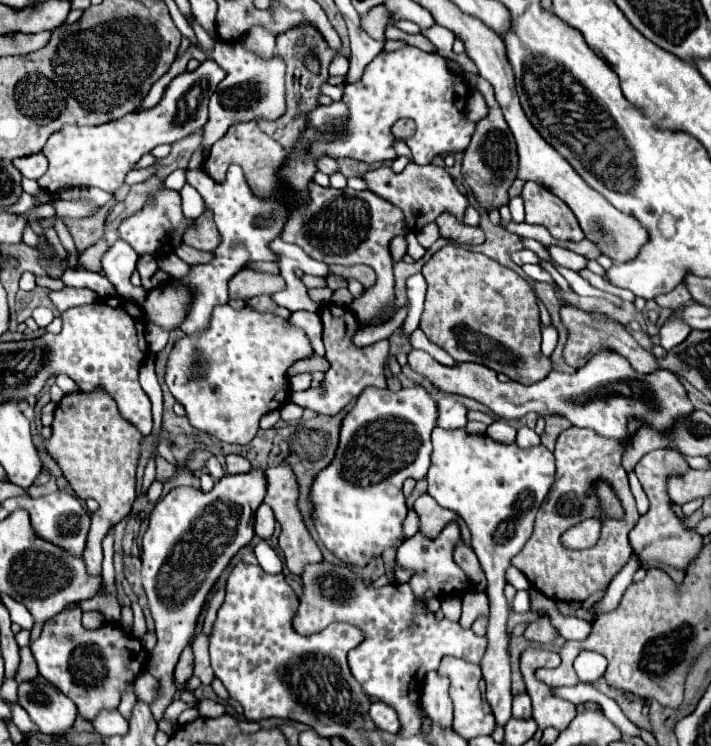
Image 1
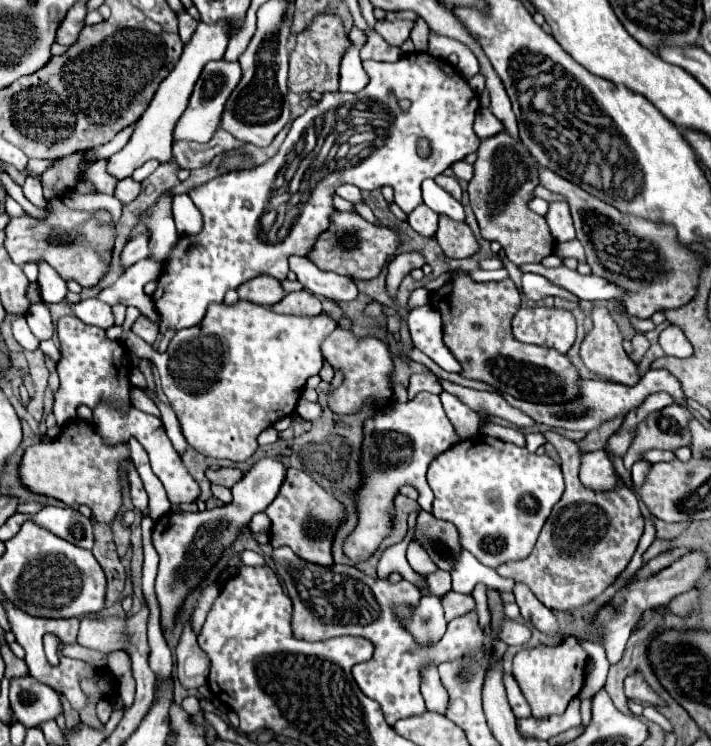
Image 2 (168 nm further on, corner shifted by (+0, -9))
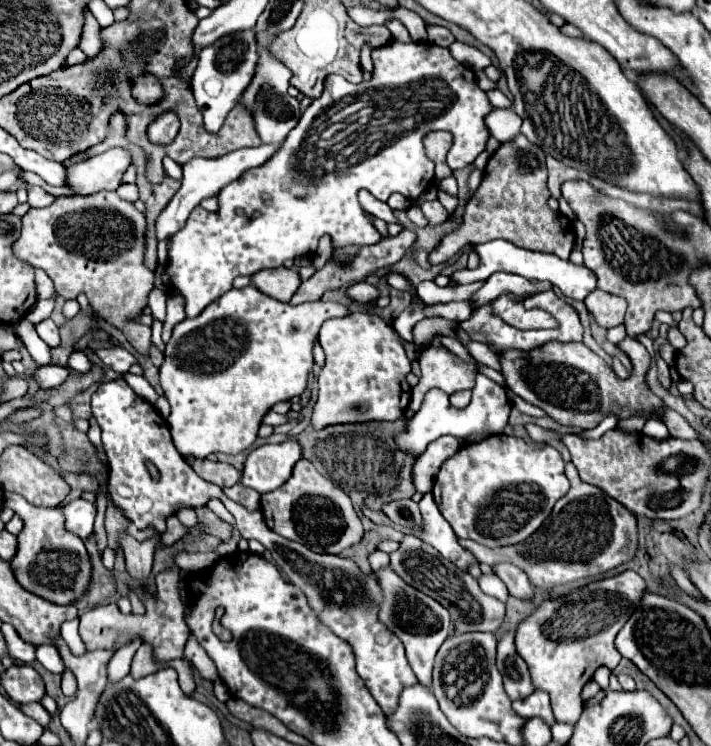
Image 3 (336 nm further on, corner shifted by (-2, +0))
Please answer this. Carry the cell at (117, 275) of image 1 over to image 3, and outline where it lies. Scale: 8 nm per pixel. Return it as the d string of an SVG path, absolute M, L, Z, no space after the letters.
M260 145L260 147L254 147L254 149L238 149L238 151L232 151L232 153L226 153L222 157L216 157L216 159L204 159L204 157L196 157L196 159L190 159L186 165L184 165L184 181L182 181L182 187L180 191L174 195L174 199L168 203L166 211L162 211L162 215L158 217L158 231L156 231L156 237L162 241L166 237L172 237L174 231L180 231L190 215L190 211L206 197L212 197L212 195L218 195L218 191L222 187L226 187L228 183L236 181L238 177L242 177L248 169L254 169L254 167L260 167L264 165L274 153L278 151L276 145Z

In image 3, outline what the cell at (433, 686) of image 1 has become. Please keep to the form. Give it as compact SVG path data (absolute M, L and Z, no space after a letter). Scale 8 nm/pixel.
M388 565L378 569L378 571L372 571L372 575L376 577L376 581L382 589L382 595L384 595L384 601L380 603L378 619L404 643L406 657L410 661L410 667L412 667L414 675L418 677L418 681L422 685L426 685L430 689L434 655L436 655L436 651L440 649L440 645L444 643L444 639L450 633L450 615L448 615L448 611L438 601L424 595L422 591L416 591L408 583L402 583L402 579Z

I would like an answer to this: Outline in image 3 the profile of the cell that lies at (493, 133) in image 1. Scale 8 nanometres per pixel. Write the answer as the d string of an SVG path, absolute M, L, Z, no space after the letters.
M518 135L510 143L502 143L486 165L482 185L464 209L462 225L440 241L430 253L430 263L444 263L464 245L478 245L492 239L506 239L528 251L554 253L560 259L568 259L574 247L572 243L576 241L574 225L568 217L548 207L546 201L550 199L550 191L546 187L546 177L546 159L538 145L530 143L524 135Z

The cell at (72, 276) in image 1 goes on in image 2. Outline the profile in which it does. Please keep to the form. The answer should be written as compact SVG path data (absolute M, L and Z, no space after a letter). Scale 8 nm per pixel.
M152 260L136 262L132 268L128 268L114 286L102 290L96 298L104 304L124 304L124 306L136 306L144 316L158 322L156 308L152 308L152 300L144 294L144 284L150 280L156 280L160 276L162 264Z

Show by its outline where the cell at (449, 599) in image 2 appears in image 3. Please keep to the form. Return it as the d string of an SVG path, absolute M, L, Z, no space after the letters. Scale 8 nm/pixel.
M490 573L490 575L480 575L478 583L480 583L480 589L482 589L486 595L496 597L496 599L500 599L500 601L506 603L506 599L508 599L506 585L504 585L494 573Z

